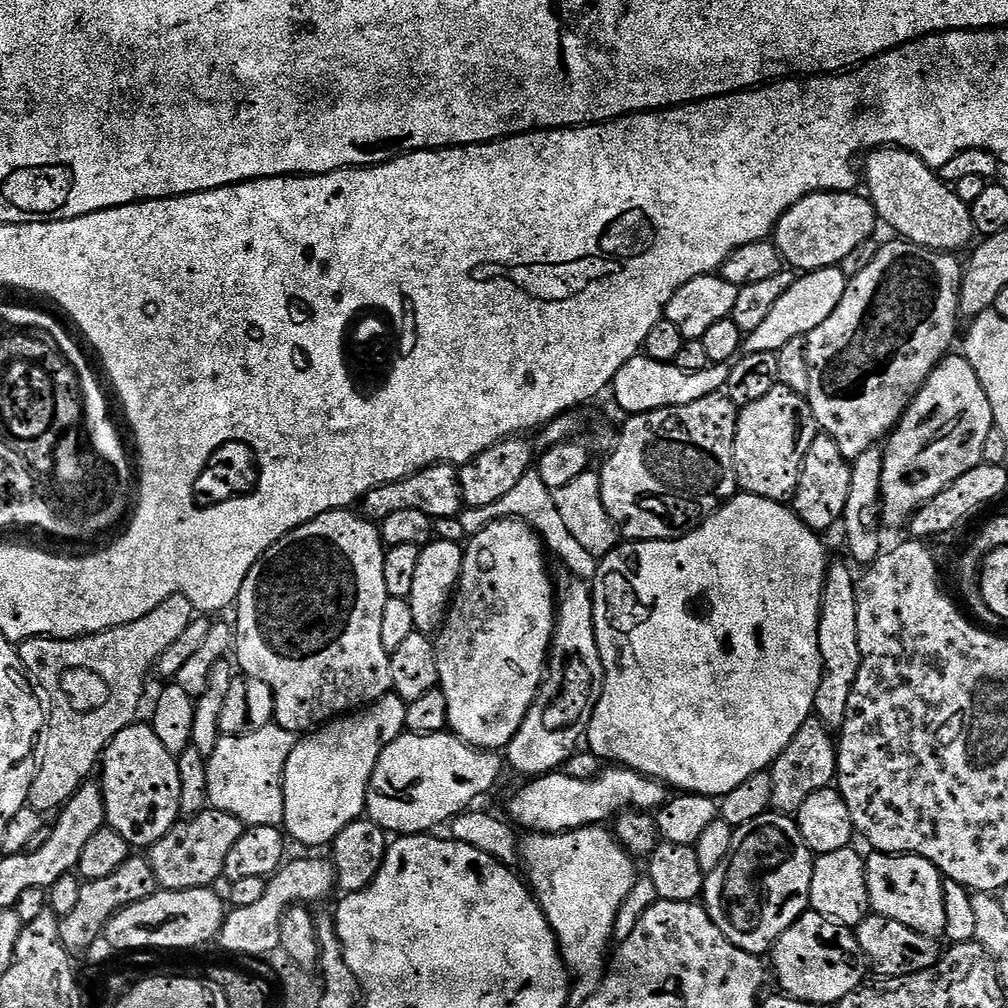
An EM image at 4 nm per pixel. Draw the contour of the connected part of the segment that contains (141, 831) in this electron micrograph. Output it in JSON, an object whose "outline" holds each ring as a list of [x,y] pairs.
{"outline":[[[134,722],[119,732],[108,743],[102,757],[102,771],[98,776],[104,793],[104,819],[130,846],[147,850],[158,843],[181,819],[180,795],[182,782],[178,782],[176,757],[158,742],[151,723]]]}

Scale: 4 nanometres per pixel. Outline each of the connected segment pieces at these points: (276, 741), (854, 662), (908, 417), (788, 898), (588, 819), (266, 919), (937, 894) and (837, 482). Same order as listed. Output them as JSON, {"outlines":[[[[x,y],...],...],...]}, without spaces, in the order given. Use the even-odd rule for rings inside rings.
{"outlines":[[[[270,723],[262,730],[254,730],[245,736],[225,736],[221,735],[219,742],[214,746],[214,754],[206,757],[208,769],[206,770],[206,786],[208,787],[208,802],[215,811],[225,812],[226,814],[234,814],[234,818],[238,818],[249,828],[254,826],[274,826],[280,828],[284,823],[284,771],[286,770],[286,758],[290,758],[290,750],[294,750],[297,737],[291,732],[287,732],[285,728],[279,728],[276,723]]],[[[833,559],[824,575],[824,593],[820,603],[818,622],[818,650],[822,658],[822,678],[816,695],[815,719],[821,720],[829,730],[838,730],[844,725],[846,705],[854,678],[858,678],[860,655],[858,654],[858,602],[856,601],[857,577],[842,561]]],[[[963,354],[945,356],[887,437],[880,487],[883,523],[900,524],[903,520],[905,523],[917,508],[934,498],[934,494],[946,490],[946,486],[962,478],[966,470],[974,470],[974,466],[981,464],[982,446],[986,446],[986,434],[990,434],[993,427],[990,398],[986,398],[986,390],[982,390],[982,382],[978,382],[978,374],[974,374],[971,359]]],[[[769,810],[764,815],[746,822],[746,826],[735,829],[730,842],[730,854],[718,862],[714,871],[707,873],[702,893],[702,903],[710,914],[714,926],[742,950],[752,956],[763,957],[776,947],[776,940],[798,917],[809,911],[810,878],[814,853],[808,849],[795,819],[791,815]]],[[[608,766],[588,780],[568,777],[563,770],[547,772],[524,782],[512,796],[507,815],[513,825],[532,832],[559,834],[576,828],[591,828],[611,821],[625,810],[651,813],[666,799],[665,785],[629,768]]],[[[327,859],[289,860],[281,864],[280,869],[274,875],[267,877],[267,882],[266,894],[262,894],[262,898],[258,903],[251,906],[242,906],[241,908],[232,908],[225,915],[224,924],[220,927],[218,937],[218,944],[221,944],[225,953],[260,954],[263,958],[267,957],[268,953],[280,947],[280,923],[285,910],[291,908],[293,904],[313,906],[312,904],[318,903],[319,900],[326,899],[336,888],[336,870]]],[[[878,851],[871,855],[864,866],[871,911],[878,916],[894,918],[894,922],[902,922],[902,926],[910,926],[910,930],[918,930],[918,934],[943,937],[946,914],[942,907],[944,880],[940,871],[921,856]]],[[[817,434],[814,442],[810,442],[810,450],[806,450],[806,458],[802,462],[800,481],[796,487],[796,495],[790,501],[790,507],[811,532],[824,534],[827,528],[841,523],[846,510],[846,501],[850,499],[850,474],[852,465],[838,450],[838,442],[834,438]]]]}

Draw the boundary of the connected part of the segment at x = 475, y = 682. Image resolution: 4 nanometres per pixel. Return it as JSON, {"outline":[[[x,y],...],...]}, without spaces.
{"outline":[[[520,518],[493,521],[467,541],[460,581],[456,583],[448,615],[434,640],[440,675],[438,686],[446,694],[448,728],[465,744],[481,750],[505,749],[514,734],[518,734],[518,726],[524,721],[544,679],[558,603],[558,592],[554,584],[552,588],[548,564],[544,561],[544,541],[535,528]]]}

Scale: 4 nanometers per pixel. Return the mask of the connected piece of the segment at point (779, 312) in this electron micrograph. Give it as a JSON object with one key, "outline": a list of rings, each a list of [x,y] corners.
{"outline":[[[838,266],[803,273],[794,282],[794,286],[790,286],[790,290],[786,290],[786,294],[782,294],[782,298],[778,298],[778,303],[774,305],[774,310],[770,310],[766,322],[762,322],[762,326],[758,326],[758,330],[747,333],[743,337],[743,355],[778,353],[782,350],[782,346],[786,346],[786,342],[799,336],[807,336],[809,332],[822,326],[822,322],[826,322],[826,318],[830,318],[830,314],[834,314],[834,306],[838,306],[838,302],[842,302],[842,294],[846,294],[848,281],[849,277],[844,276]]]}

